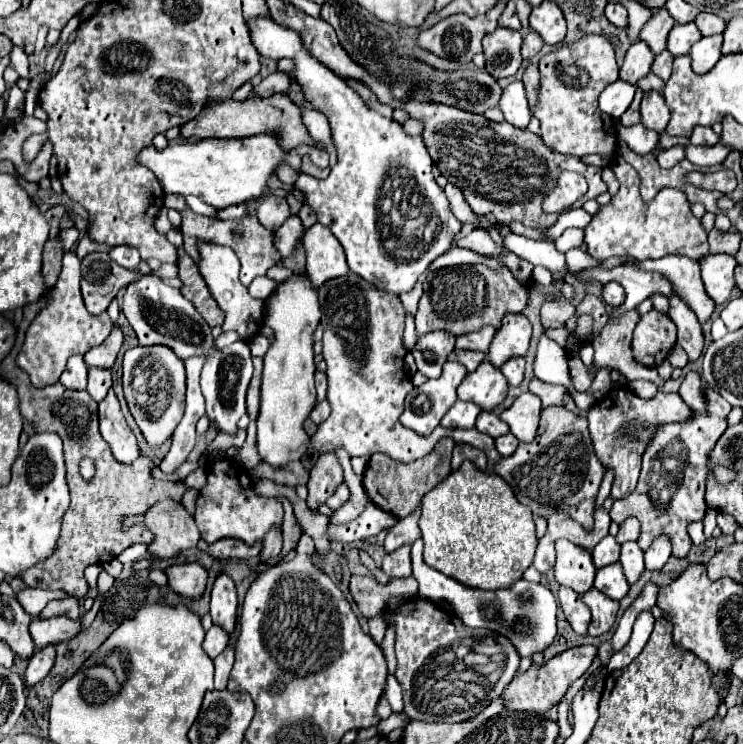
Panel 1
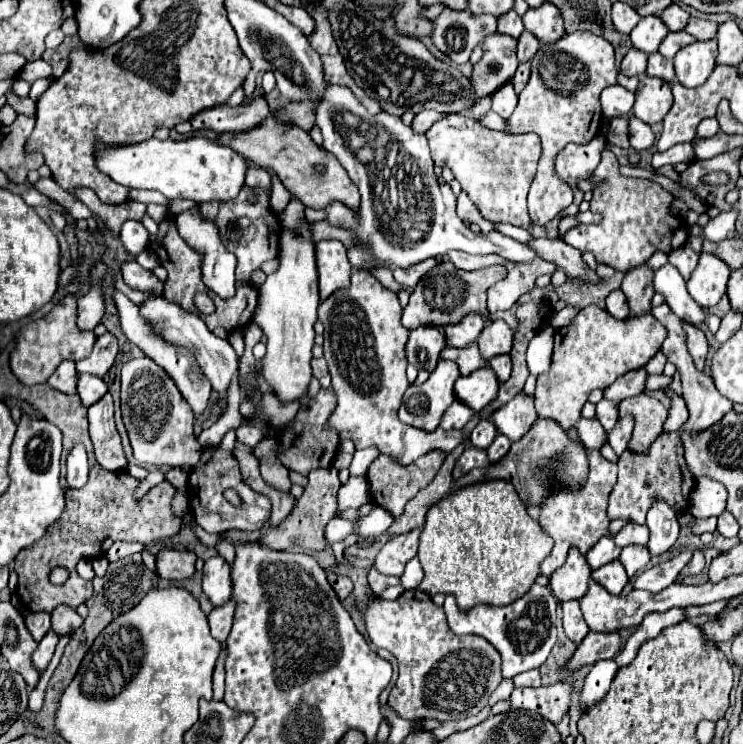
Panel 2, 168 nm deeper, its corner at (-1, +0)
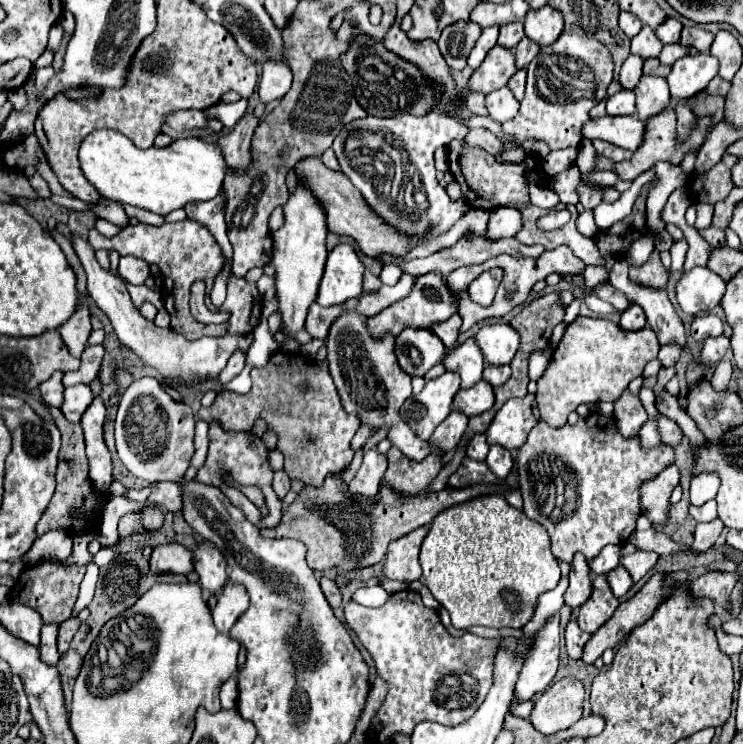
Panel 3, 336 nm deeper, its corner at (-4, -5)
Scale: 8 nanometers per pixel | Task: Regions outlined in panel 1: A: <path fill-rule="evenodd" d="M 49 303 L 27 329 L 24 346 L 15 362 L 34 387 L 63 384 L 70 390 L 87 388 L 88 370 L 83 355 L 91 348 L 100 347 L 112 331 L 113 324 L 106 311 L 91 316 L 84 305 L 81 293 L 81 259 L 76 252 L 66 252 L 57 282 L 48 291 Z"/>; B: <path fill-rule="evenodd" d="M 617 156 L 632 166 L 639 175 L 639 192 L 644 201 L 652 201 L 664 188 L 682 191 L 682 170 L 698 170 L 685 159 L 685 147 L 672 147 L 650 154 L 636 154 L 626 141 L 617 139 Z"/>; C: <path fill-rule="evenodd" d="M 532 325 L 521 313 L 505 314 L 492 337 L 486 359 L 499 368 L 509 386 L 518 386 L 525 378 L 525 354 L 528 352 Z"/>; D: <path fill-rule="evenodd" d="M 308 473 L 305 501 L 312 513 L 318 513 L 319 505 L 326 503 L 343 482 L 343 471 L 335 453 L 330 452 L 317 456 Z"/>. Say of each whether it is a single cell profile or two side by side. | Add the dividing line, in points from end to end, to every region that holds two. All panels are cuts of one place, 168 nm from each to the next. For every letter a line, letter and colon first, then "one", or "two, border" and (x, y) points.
A: two, border (82, 355), (74, 354), (67, 360), (65, 368), (58, 378), (59, 382)
B: two, border (656, 153), (657, 163), (665, 168), (671, 167), (684, 159)
C: two, border (523, 357), (510, 357), (500, 368)
D: one

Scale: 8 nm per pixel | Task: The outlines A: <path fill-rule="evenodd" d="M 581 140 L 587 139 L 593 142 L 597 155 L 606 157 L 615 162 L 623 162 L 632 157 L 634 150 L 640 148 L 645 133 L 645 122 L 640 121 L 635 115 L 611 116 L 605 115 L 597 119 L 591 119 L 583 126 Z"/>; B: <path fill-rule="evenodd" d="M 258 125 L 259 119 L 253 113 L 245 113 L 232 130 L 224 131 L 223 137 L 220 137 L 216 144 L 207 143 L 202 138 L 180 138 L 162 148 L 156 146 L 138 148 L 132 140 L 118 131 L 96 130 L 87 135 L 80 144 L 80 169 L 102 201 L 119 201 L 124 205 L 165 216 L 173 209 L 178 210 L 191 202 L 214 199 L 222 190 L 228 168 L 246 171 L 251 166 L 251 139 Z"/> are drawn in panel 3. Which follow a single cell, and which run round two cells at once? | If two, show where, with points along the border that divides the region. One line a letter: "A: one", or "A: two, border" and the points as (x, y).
A: two, border (593, 142), (597, 139), (605, 140), (632, 152)
B: two, border (215, 144), (219, 146), (223, 159), (229, 167)

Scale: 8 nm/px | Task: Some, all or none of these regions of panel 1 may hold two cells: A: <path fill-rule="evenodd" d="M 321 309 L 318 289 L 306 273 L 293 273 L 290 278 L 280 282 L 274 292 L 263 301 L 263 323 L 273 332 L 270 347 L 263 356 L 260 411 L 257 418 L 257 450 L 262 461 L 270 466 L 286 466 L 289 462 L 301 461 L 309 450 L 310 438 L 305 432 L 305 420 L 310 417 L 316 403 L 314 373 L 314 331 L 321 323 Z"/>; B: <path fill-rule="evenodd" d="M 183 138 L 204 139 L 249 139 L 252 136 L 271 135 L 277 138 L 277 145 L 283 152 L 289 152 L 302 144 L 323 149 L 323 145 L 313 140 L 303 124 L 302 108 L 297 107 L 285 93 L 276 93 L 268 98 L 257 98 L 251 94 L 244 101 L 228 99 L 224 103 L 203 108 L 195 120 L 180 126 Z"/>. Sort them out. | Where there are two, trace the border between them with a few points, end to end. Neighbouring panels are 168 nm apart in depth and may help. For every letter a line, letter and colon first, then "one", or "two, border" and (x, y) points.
A: one
B: one

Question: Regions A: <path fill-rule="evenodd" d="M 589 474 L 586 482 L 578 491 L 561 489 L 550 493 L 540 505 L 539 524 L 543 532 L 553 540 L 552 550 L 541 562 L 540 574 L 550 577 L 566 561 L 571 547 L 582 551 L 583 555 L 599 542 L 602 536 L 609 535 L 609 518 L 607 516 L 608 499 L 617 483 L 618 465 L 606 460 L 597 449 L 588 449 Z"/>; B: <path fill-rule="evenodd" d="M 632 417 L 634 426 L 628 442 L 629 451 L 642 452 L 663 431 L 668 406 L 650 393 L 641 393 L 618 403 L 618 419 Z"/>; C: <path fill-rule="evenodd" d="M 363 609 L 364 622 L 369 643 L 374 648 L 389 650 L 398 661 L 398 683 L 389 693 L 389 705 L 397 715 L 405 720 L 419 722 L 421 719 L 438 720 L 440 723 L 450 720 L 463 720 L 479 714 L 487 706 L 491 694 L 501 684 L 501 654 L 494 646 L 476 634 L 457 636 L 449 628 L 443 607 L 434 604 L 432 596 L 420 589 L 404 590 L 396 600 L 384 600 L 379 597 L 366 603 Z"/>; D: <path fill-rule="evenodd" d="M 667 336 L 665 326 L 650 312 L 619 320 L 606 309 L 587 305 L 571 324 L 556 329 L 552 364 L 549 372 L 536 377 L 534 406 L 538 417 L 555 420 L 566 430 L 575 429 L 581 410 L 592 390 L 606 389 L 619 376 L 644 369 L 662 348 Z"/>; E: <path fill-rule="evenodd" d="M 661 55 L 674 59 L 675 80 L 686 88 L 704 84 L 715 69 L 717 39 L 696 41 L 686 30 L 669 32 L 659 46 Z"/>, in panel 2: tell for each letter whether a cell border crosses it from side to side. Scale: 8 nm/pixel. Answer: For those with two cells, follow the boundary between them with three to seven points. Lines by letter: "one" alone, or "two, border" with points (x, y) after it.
A: one
B: one
C: one
D: one
E: two, border (696, 41), (685, 45), (674, 58)

